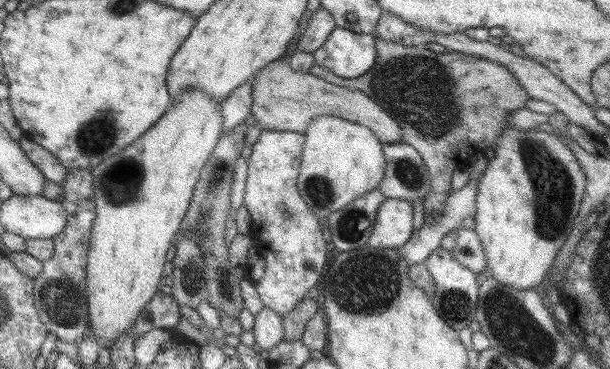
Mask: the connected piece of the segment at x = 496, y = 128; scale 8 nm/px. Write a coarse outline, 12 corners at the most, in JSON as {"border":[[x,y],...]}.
{"border":[[383,42],[358,78],[450,193],[527,93],[500,64]]}

